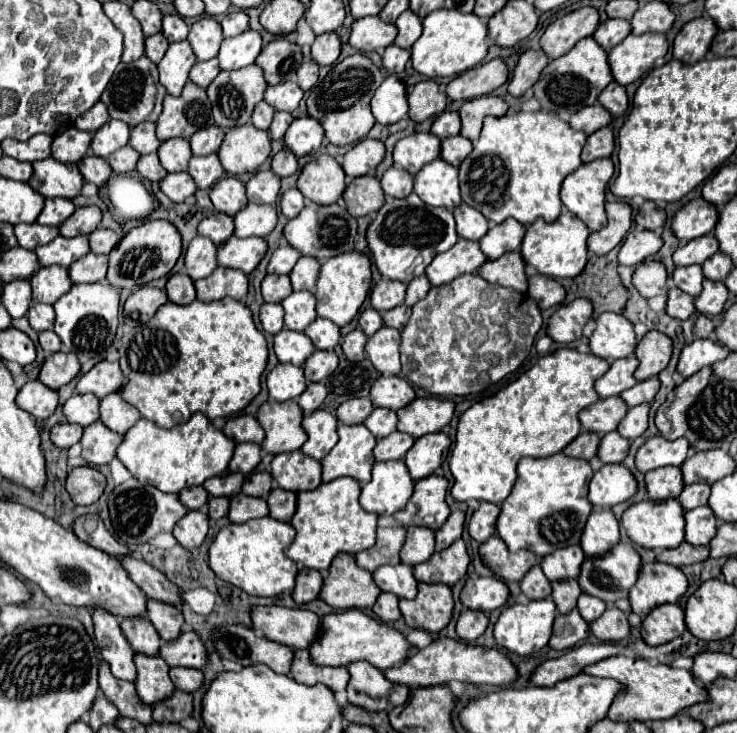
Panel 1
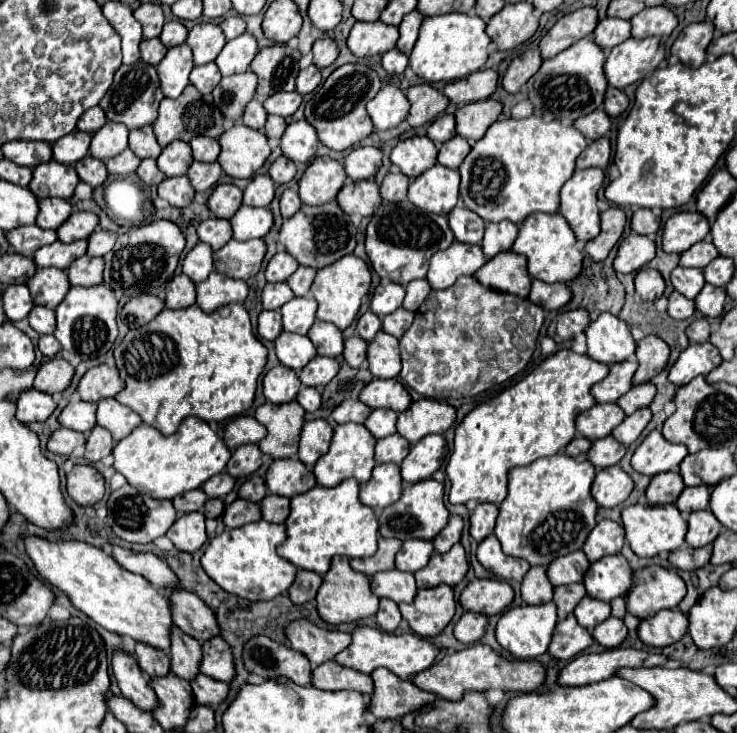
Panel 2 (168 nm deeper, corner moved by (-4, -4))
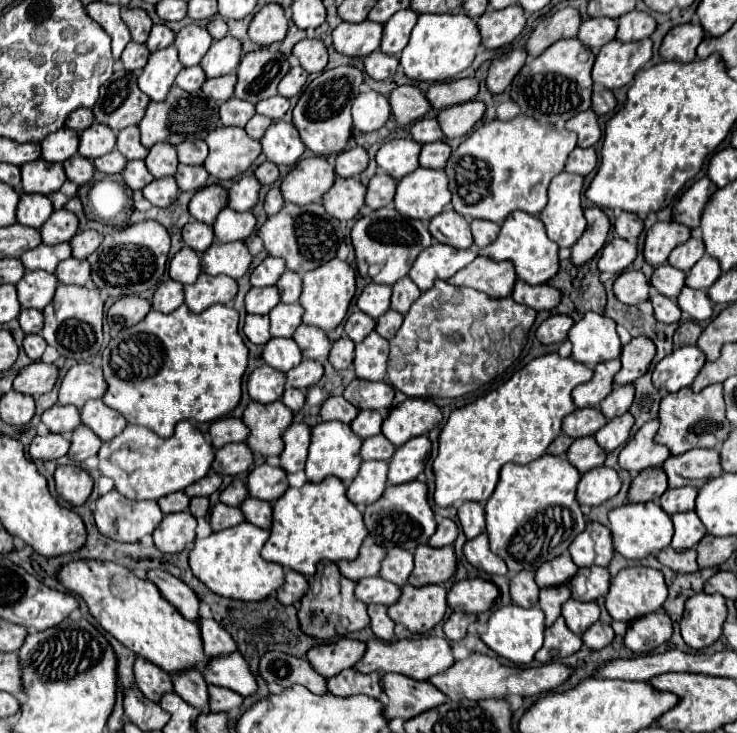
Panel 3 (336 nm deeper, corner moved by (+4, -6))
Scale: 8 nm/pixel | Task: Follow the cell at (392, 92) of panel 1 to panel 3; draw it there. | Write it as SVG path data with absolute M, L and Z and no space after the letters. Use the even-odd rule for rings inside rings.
M377 91L361 93L353 101L353 127L361 133L381 129L391 119L389 99Z

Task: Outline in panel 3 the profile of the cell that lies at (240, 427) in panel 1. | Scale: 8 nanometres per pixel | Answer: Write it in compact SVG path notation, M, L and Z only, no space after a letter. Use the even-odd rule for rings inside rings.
M223 417L223 419L217 419L209 427L209 433L211 433L213 447L215 449L221 449L227 443L243 443L243 441L247 441L249 427L241 419Z

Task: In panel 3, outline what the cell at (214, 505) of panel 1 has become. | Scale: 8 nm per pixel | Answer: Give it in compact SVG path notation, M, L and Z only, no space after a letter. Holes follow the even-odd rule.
M197 497L197 499L193 499L191 505L189 505L189 511L191 511L191 515L195 515L195 517L207 517L207 513L209 513L209 499L207 499L207 497Z

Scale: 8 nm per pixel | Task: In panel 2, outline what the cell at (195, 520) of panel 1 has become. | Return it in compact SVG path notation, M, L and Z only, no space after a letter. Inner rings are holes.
M187 513L181 515L167 531L167 537L173 541L173 545L179 551L195 553L197 549L203 547L207 541L205 535L205 517L203 513Z

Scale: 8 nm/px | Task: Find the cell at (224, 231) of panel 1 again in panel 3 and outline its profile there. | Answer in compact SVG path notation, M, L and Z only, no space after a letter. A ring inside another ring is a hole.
M199 221L187 223L187 225L183 227L183 241L185 241L185 245L189 245L193 251L203 253L203 251L215 241L213 227L207 225L207 223L199 223Z

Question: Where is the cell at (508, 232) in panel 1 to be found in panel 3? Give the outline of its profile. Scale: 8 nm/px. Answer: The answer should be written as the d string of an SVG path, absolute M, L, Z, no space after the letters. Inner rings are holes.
M473 219L471 221L471 231L473 231L475 245L479 249L485 249L499 235L499 225L497 223L491 223L491 221L483 221L483 219Z

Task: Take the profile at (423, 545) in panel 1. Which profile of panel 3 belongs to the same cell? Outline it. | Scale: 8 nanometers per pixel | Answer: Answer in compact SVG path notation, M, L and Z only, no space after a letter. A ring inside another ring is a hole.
M389 549L381 565L381 577L403 587L409 573L413 571L413 555L407 549Z

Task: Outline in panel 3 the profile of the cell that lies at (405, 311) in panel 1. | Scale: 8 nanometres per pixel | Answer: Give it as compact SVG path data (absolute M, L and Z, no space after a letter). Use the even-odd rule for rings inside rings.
M389 309L387 313L383 313L383 315L377 319L375 331L377 331L381 337L385 337L385 339L393 339L395 333L399 331L401 323L403 323L403 315L397 313L397 311L393 311L393 309Z

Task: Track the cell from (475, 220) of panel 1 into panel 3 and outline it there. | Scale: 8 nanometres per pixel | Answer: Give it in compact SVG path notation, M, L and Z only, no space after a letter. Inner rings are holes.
M445 209L443 213L439 213L439 217L433 217L429 231L439 243L451 245L455 249L467 249L473 243L469 221L453 209Z

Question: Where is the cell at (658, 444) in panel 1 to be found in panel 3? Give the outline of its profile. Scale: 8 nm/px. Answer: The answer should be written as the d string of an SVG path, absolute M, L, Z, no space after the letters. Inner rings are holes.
M649 421L627 441L627 445L619 453L621 469L629 471L631 475L637 475L643 469L661 467L665 463L665 459L671 453L667 451L667 447L655 443L653 437L655 437L657 429L659 429L659 423Z

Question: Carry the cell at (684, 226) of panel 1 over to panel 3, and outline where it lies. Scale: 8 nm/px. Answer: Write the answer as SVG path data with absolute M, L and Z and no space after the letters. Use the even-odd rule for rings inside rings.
M669 221L669 223L655 223L649 231L647 231L647 239L645 239L645 261L649 265L659 265L663 261L667 261L669 253L683 245L687 239L691 237L691 229L681 225L681 223L675 223L675 221Z

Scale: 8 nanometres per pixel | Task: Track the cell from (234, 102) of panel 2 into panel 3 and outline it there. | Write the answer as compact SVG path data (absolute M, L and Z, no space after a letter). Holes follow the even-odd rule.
M223 75L223 77L215 77L215 79L207 79L201 87L201 91L207 93L207 97L225 103L235 95L235 85L237 85L237 75Z

